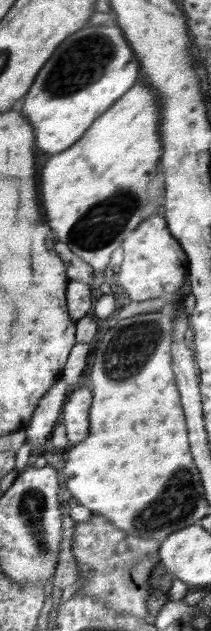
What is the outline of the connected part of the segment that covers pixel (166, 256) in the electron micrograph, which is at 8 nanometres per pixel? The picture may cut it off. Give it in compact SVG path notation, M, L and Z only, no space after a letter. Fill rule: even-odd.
M154 213L147 218L130 233L122 248L124 261L113 280L114 287L126 292L134 302L143 302L165 294L178 294L190 265L180 244L172 236L164 217Z

